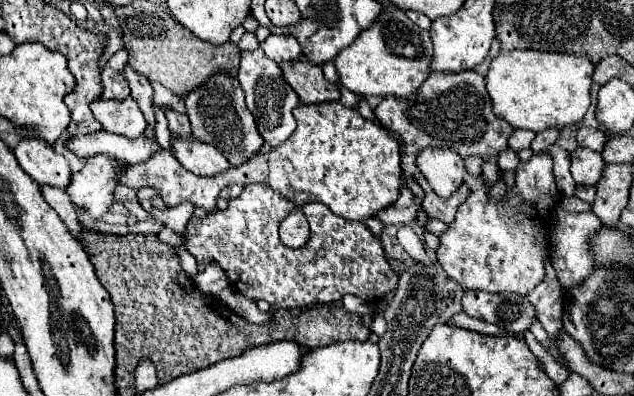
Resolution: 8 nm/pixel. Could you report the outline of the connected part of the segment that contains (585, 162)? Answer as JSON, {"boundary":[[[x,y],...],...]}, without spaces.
{"boundary":[[[577,147],[571,153],[571,175],[577,181],[577,185],[597,185],[601,171],[603,171],[605,163],[601,159],[601,153],[585,149],[585,147]]]}

